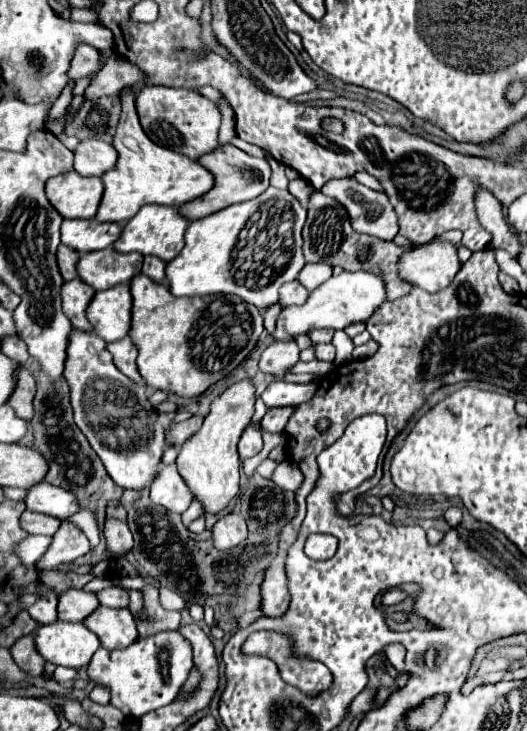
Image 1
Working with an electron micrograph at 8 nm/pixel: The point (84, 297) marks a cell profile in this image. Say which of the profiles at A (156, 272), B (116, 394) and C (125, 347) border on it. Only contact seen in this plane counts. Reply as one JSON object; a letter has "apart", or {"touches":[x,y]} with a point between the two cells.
{"A":"apart","B":{"touches":[82,329]},"C":"apart"}

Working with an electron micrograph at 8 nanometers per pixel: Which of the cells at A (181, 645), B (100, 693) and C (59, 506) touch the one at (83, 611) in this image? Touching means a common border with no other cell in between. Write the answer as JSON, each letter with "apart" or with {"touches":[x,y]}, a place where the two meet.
{"A":"apart","B":"apart","C":"apart"}

